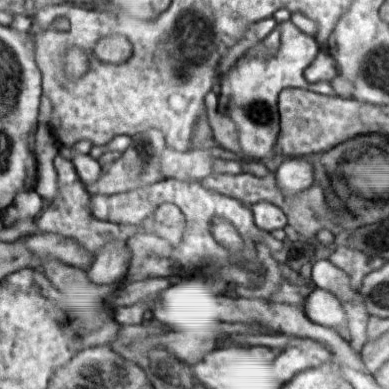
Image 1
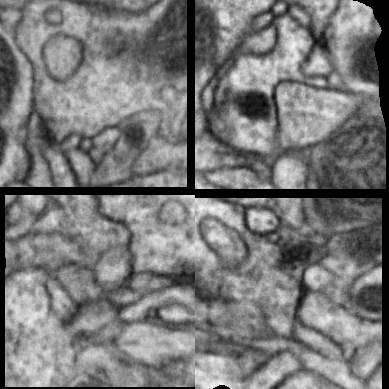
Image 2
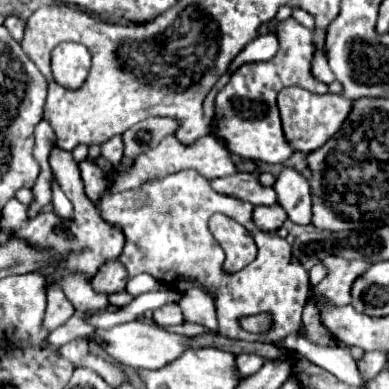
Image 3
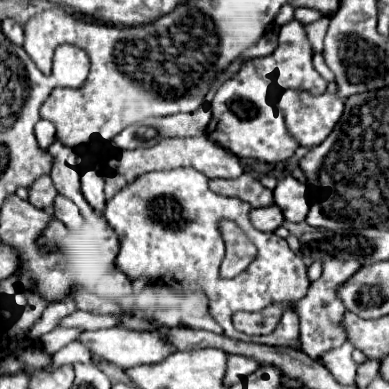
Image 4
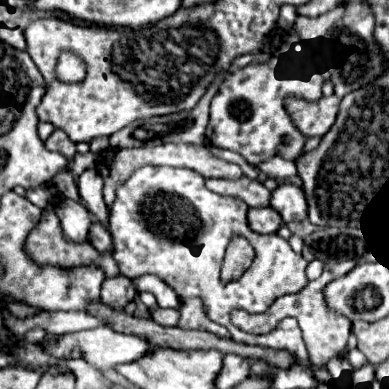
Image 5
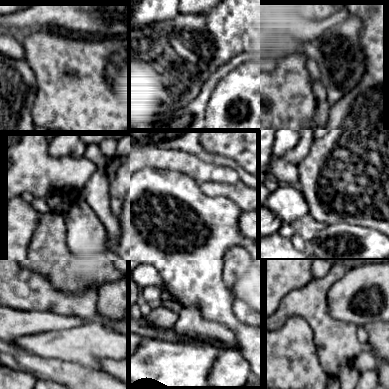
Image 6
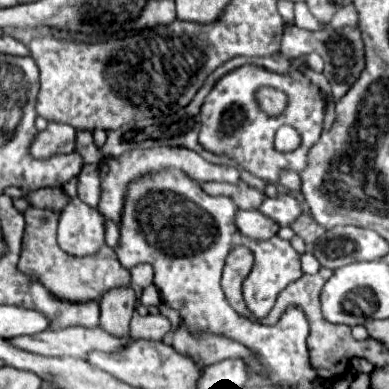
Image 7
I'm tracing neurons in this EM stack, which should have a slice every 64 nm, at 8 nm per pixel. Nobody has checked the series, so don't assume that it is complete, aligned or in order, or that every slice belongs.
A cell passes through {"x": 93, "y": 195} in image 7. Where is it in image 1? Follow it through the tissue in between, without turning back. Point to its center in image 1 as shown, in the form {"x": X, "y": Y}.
{"x": 88, "y": 169}

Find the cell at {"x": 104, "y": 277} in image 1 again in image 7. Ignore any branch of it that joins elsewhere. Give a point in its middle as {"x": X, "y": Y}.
{"x": 117, "y": 309}

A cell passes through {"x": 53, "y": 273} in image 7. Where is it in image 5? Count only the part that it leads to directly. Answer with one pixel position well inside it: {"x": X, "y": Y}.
{"x": 45, "y": 244}

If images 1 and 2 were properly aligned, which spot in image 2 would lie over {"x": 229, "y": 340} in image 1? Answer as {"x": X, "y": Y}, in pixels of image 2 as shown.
{"x": 221, "y": 343}

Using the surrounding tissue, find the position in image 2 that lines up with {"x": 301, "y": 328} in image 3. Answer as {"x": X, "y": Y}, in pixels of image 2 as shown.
{"x": 293, "y": 331}

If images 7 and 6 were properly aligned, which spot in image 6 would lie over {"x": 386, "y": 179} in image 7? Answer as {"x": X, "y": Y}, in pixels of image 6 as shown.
{"x": 387, "y": 177}

